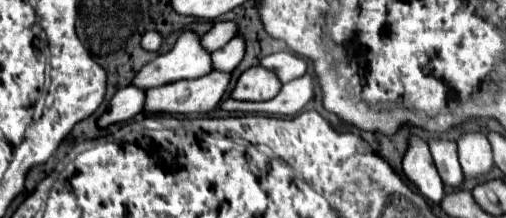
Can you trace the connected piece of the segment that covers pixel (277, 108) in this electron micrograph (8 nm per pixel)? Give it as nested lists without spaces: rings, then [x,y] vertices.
[[[303,75],[301,79],[293,79],[285,83],[277,97],[261,103],[253,101],[223,101],[221,109],[225,111],[241,111],[241,113],[273,113],[273,115],[297,115],[303,107],[313,99],[315,79],[311,75]]]

